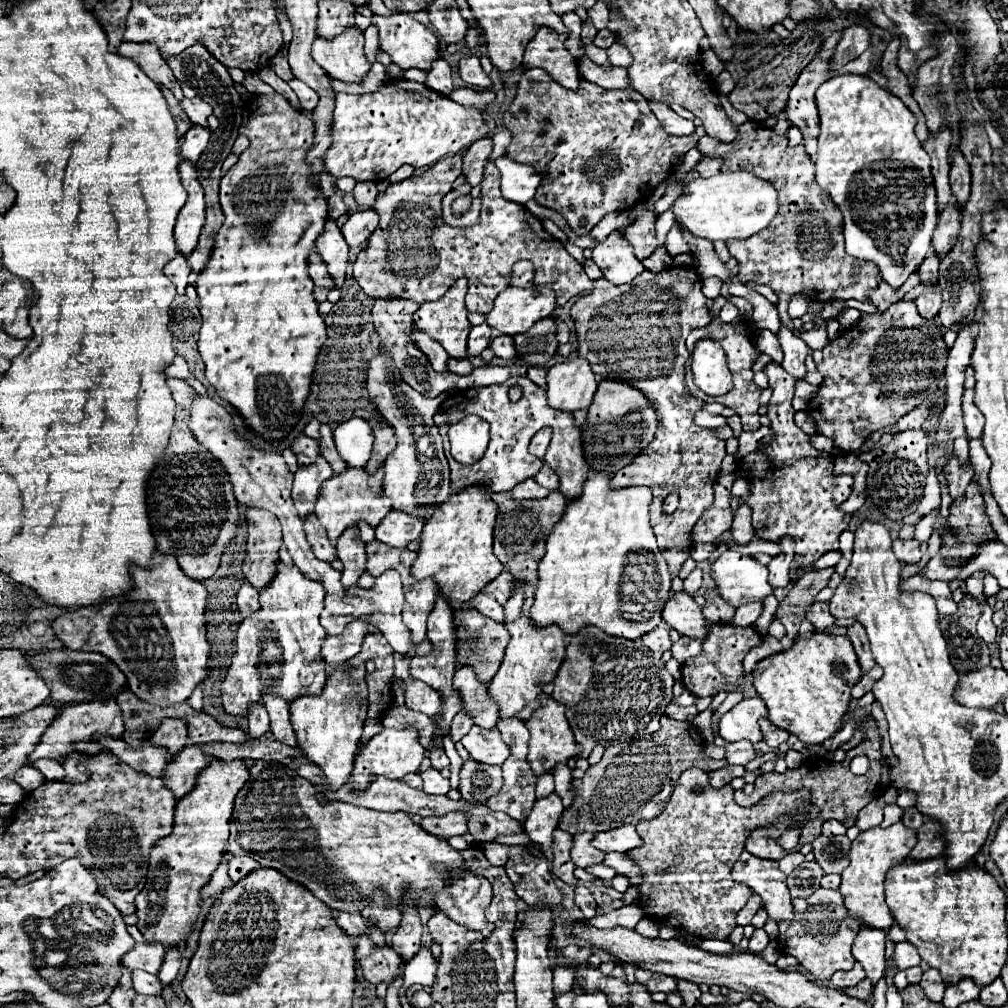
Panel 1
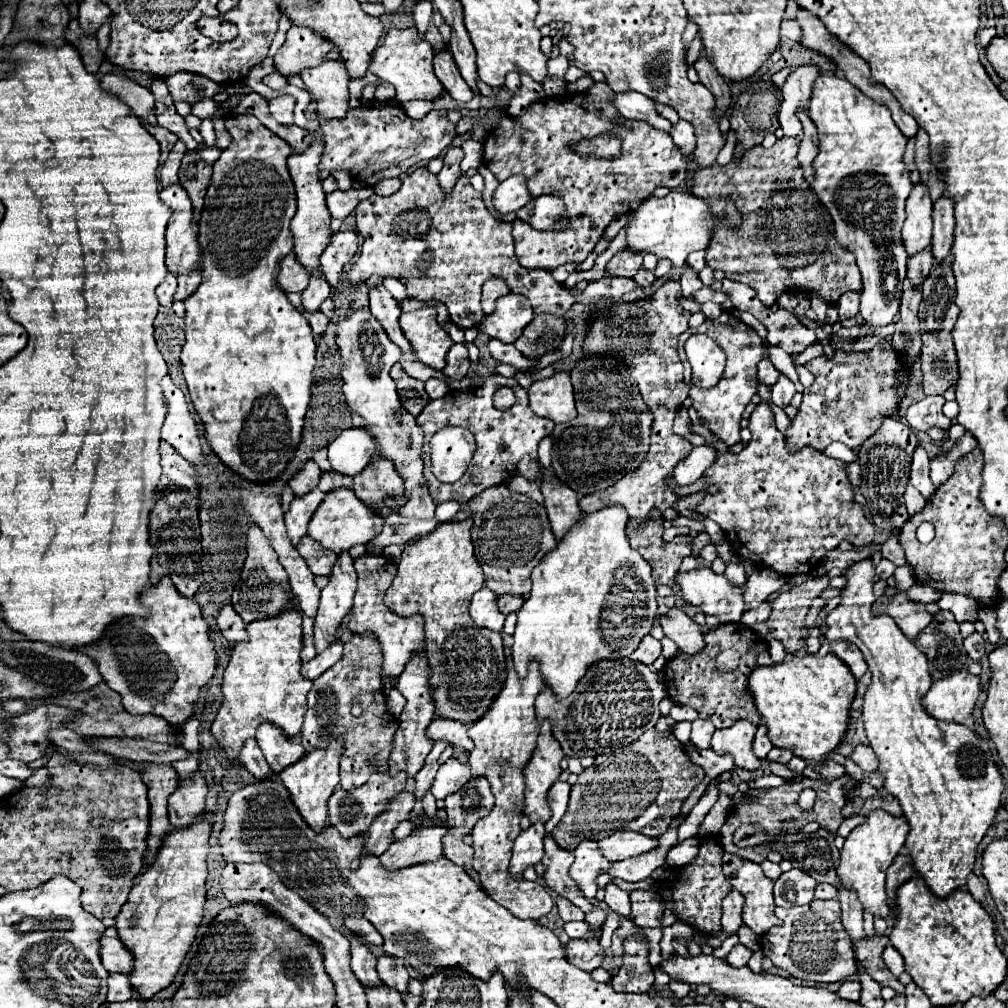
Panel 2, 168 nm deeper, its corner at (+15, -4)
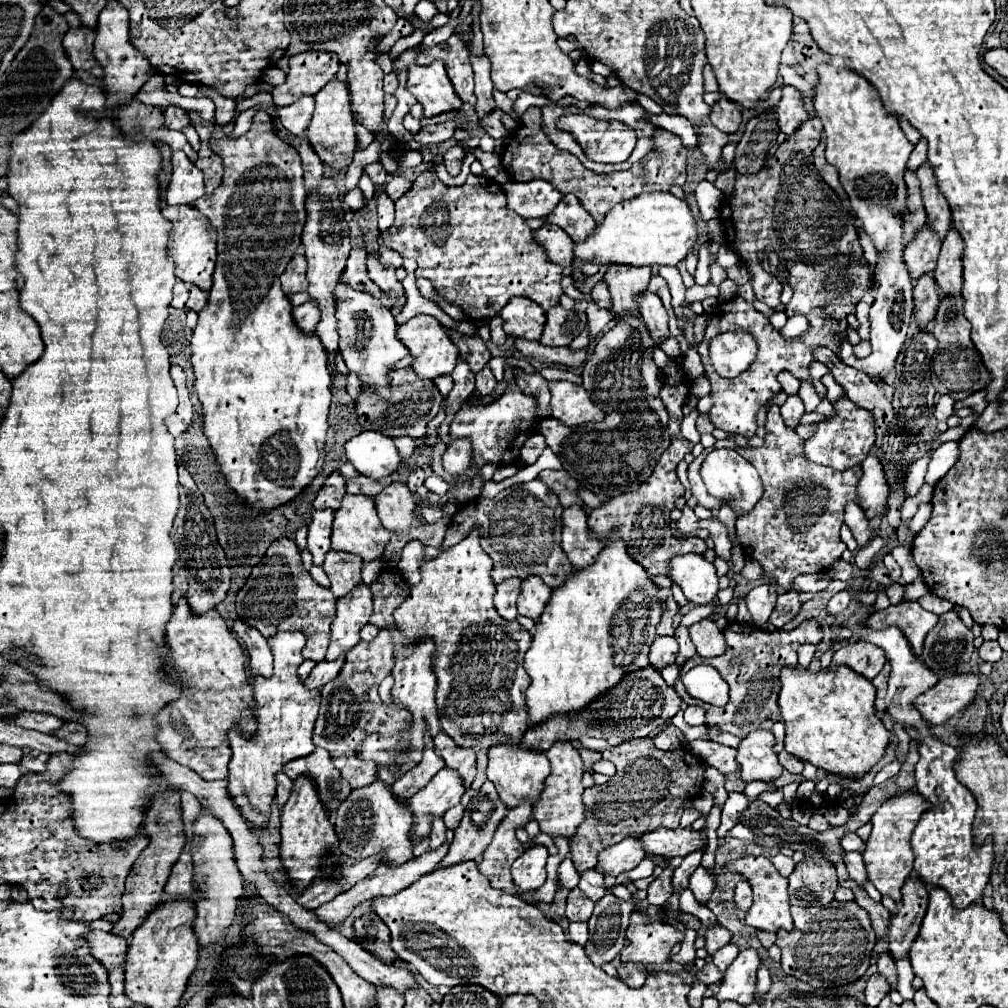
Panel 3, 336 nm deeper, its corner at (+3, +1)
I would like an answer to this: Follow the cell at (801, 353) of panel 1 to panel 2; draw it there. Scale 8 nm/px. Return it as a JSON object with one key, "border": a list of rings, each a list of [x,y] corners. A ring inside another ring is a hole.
{"border":[[[780,374],[778,382],[772,386],[772,402],[780,408],[788,406],[792,396],[796,394],[796,388],[794,388],[794,382],[790,382],[784,374]]]}

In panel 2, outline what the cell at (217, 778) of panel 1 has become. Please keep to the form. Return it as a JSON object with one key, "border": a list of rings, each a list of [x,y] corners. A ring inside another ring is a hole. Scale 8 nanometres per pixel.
{"border":[[[204,812],[190,826],[174,828],[170,834],[166,834],[154,862],[148,864],[136,878],[128,902],[116,916],[118,936],[134,954],[130,984],[142,1000],[152,998],[174,980],[186,952],[190,950],[190,944],[196,938],[206,900],[204,882],[208,876],[206,856],[210,852],[208,840],[212,834],[212,818],[214,812]]]}

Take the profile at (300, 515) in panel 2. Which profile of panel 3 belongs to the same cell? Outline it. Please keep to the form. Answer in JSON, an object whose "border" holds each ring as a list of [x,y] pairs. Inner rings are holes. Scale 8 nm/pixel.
{"border":[[[332,509],[312,513],[312,523],[308,527],[308,551],[312,553],[314,565],[318,565],[318,567],[322,567],[326,553],[332,549],[330,547],[332,519],[334,519]]]}

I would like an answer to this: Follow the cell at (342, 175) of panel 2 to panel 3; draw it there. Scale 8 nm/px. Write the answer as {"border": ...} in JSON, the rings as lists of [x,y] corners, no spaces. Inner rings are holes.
{"border":[[[332,79],[316,97],[316,111],[314,117],[306,129],[306,139],[312,143],[312,149],[320,157],[324,165],[328,165],[334,171],[344,171],[352,163],[356,151],[356,131],[354,129],[354,117],[350,111],[350,97],[346,83],[340,83]]]}

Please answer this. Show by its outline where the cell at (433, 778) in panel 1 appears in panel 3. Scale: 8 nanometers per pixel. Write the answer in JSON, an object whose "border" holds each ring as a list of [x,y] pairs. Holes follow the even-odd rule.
{"border":[[[456,805],[456,807],[452,807],[450,811],[446,811],[446,815],[444,815],[446,827],[454,831],[456,825],[462,821],[462,813],[464,813],[464,807],[462,807],[462,805]]]}

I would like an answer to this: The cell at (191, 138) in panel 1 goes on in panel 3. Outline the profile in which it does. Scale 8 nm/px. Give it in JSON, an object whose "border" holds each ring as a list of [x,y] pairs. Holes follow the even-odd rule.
{"border":[[[182,151],[172,153],[172,177],[166,191],[168,205],[188,205],[204,195],[202,171]]]}

